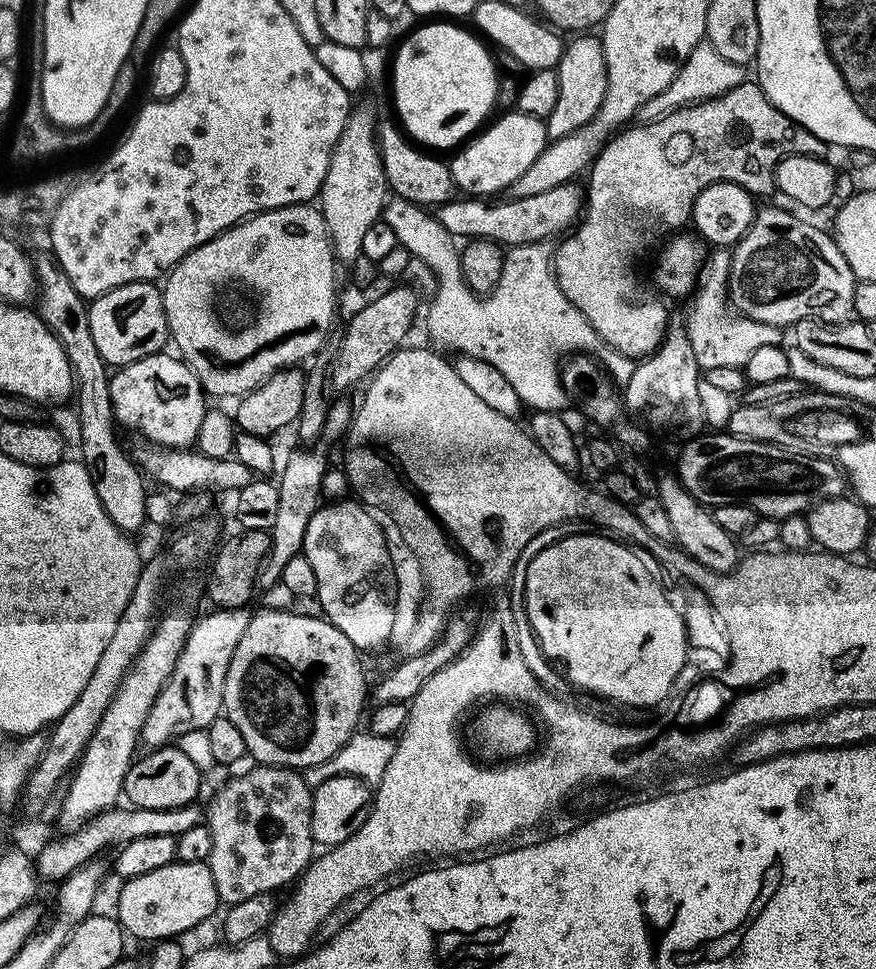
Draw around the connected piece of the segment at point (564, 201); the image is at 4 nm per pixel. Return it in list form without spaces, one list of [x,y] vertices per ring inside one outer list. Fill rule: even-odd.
[[[575,183],[563,184],[554,186],[554,190],[546,190],[546,194],[534,194],[531,198],[507,198],[497,204],[487,204],[489,201],[484,198],[453,198],[447,204],[439,205],[434,215],[454,238],[464,236],[493,240],[501,246],[538,244],[548,242],[551,236],[559,237],[567,233],[581,219],[582,192],[576,187]]]

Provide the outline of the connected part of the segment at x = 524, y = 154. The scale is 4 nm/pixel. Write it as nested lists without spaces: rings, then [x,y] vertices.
[[[511,110],[487,128],[469,141],[464,146],[465,150],[459,149],[448,164],[453,185],[472,196],[491,196],[494,192],[509,189],[534,164],[550,140],[543,119],[517,110]]]

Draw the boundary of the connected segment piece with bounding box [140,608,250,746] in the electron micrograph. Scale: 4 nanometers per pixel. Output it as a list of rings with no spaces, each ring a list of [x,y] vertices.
[[[221,608],[209,613],[209,616],[197,619],[188,631],[174,672],[146,714],[146,722],[140,731],[145,745],[168,746],[179,741],[176,740],[179,736],[188,736],[191,732],[203,733],[214,718],[222,715],[226,670],[242,634],[246,634],[250,612],[248,608]]]

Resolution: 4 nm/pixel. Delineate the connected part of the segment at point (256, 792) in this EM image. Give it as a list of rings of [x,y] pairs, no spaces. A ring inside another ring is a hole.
[[[261,764],[226,781],[213,794],[206,823],[214,842],[206,863],[225,905],[254,898],[254,894],[275,893],[283,884],[291,885],[312,863],[313,791],[297,769]]]

